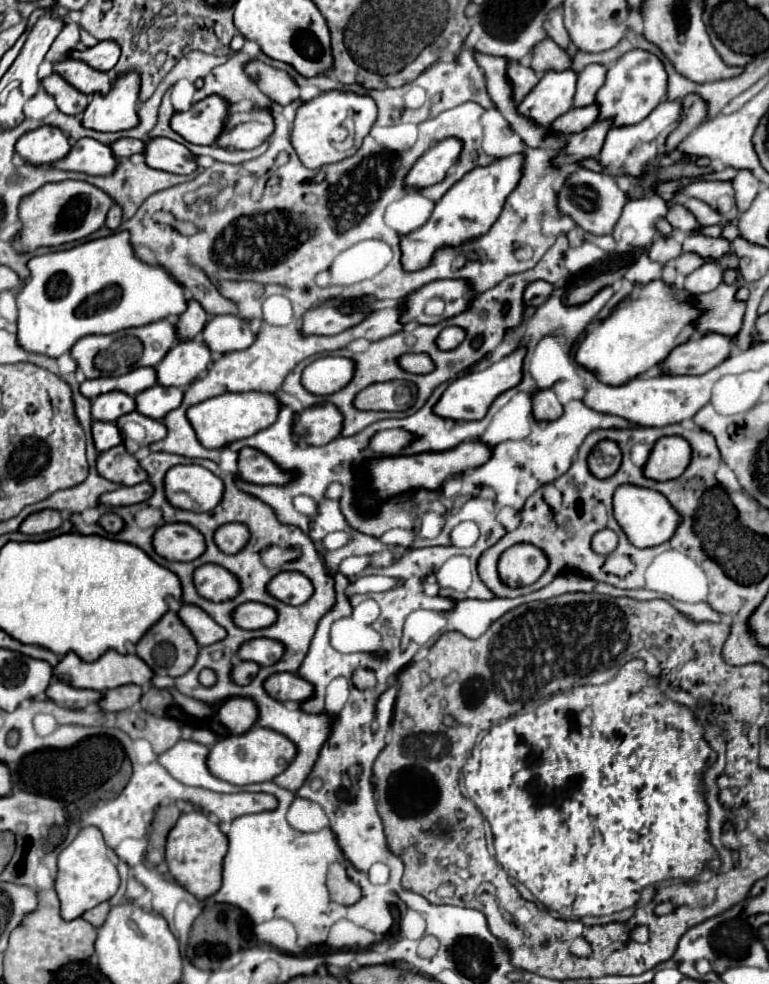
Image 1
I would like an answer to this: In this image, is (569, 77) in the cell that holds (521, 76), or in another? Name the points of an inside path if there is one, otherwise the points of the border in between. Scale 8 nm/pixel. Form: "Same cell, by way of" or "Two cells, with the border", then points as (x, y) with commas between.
Two cells, with the border (517, 104), (520, 104), (526, 98), (526, 95), (536, 87), (539, 83), (540, 75)

